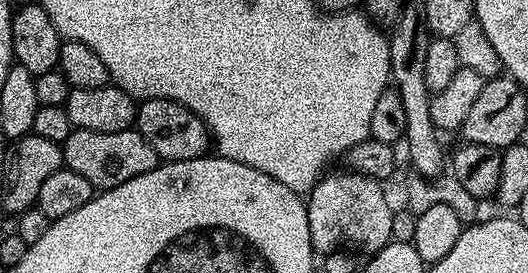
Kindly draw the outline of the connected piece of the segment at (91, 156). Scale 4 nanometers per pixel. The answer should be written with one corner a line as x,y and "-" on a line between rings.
135,127
122,131
86,131
85,129
73,128
72,133
62,142
64,150
63,168
82,175
86,183
92,185
93,190
103,191
118,187
118,183
126,183
126,179
134,179
134,175
146,175
146,171
154,171
154,167
161,164
162,158
142,139
142,135

